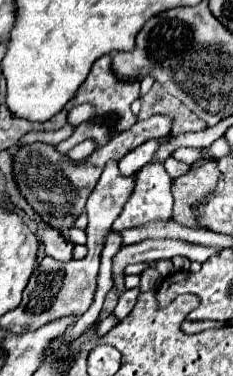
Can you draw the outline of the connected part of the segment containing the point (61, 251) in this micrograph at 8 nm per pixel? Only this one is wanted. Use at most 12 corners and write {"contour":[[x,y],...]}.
{"contour":[[50,229],[50,241],[42,241],[46,255],[68,261],[72,243]]}

